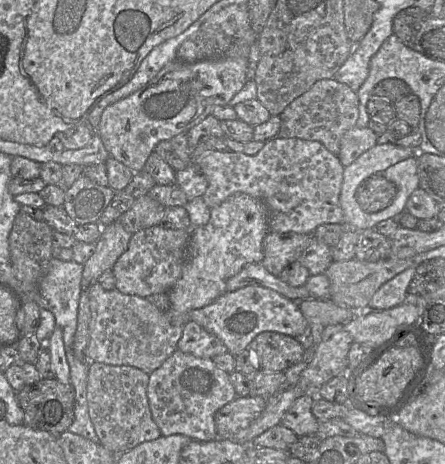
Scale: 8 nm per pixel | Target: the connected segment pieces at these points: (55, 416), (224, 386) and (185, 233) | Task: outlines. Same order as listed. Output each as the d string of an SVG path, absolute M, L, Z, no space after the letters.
M56 378L41 379L32 385L25 385L17 392L18 403L23 410L23 425L35 430L43 430L54 436L60 436L68 431L74 421L75 389L69 384L64 384Z
M176 349L165 362L151 374L147 397L152 418L163 436L181 434L197 441L211 441L217 438L214 416L216 412L237 397L229 379L229 373L220 369L209 358L200 358Z
M160 224L132 234L127 250L117 259L112 268L116 280L115 289L123 294L143 298L153 294L168 293L181 277L190 234L191 229L168 229Z

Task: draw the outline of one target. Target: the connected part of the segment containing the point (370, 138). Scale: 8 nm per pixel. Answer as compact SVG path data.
M357 126L348 130L340 142L337 154L343 167L352 164L361 154L376 145L377 135L369 128Z

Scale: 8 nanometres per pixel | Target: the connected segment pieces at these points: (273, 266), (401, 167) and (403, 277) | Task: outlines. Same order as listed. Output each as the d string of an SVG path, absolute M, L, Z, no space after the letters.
M269 232L263 240L264 258L261 264L273 275L280 273L294 261L298 261L313 235Z
M409 157L382 172L382 175L397 187L397 195L393 203L383 210L383 219L395 219L406 211L406 203L410 195L419 187L417 157Z
M408 268L384 283L372 296L368 310L380 311L404 303L408 299L407 288L415 272L415 268Z

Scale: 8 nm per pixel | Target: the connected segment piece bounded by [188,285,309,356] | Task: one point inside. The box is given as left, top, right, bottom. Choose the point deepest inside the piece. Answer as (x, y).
(236, 318)

